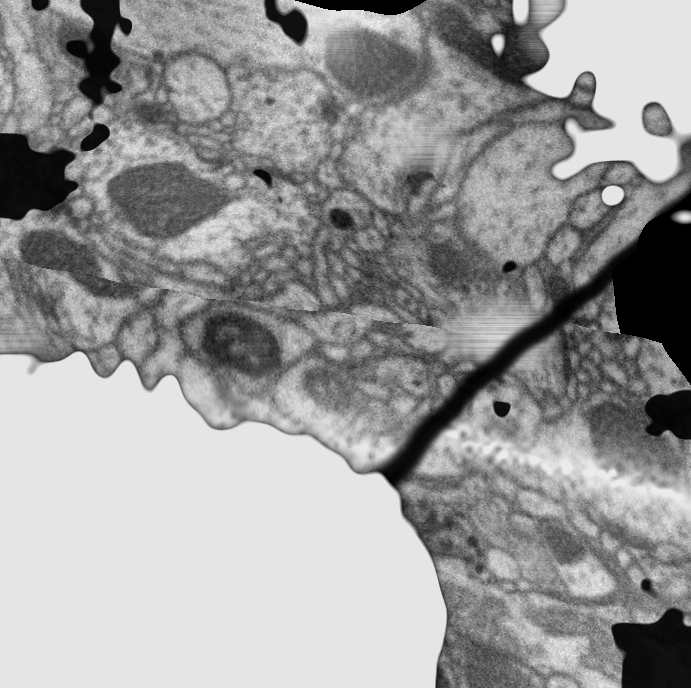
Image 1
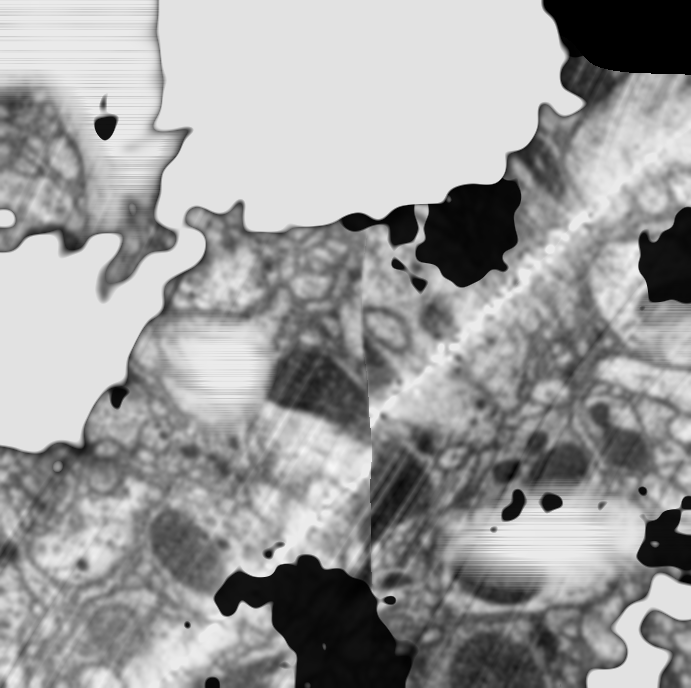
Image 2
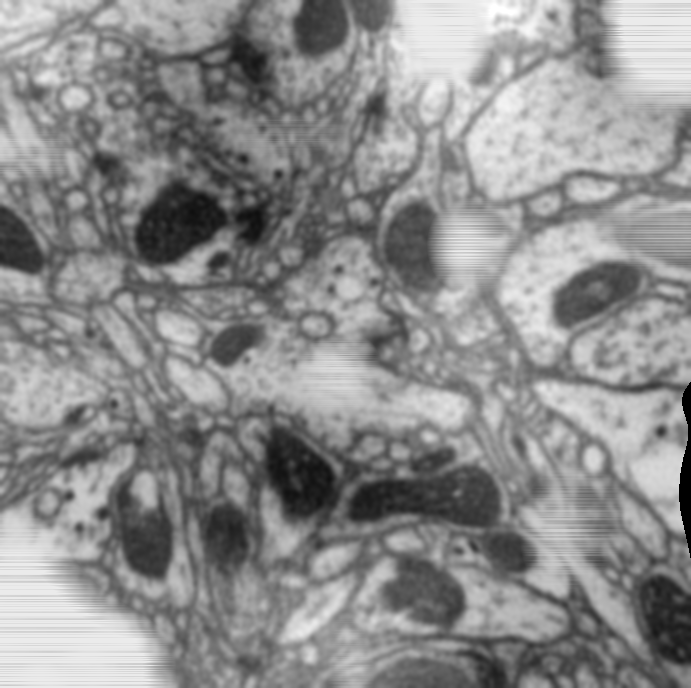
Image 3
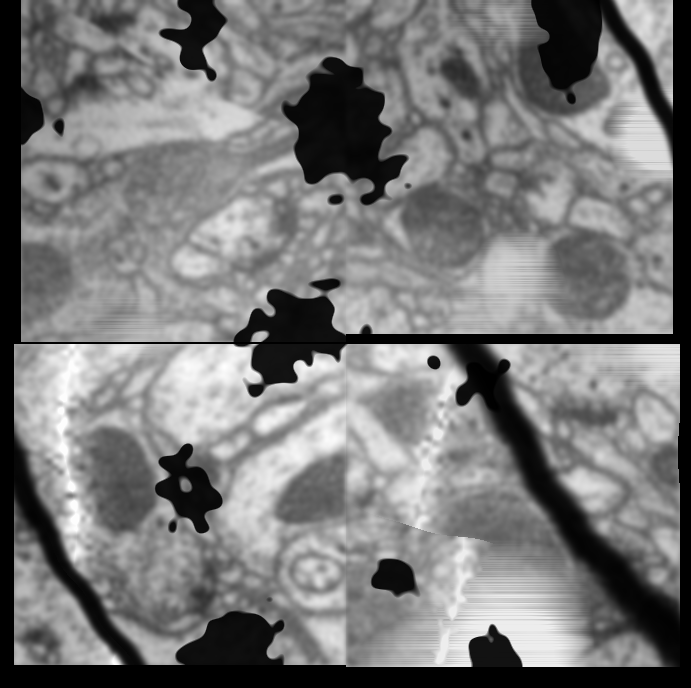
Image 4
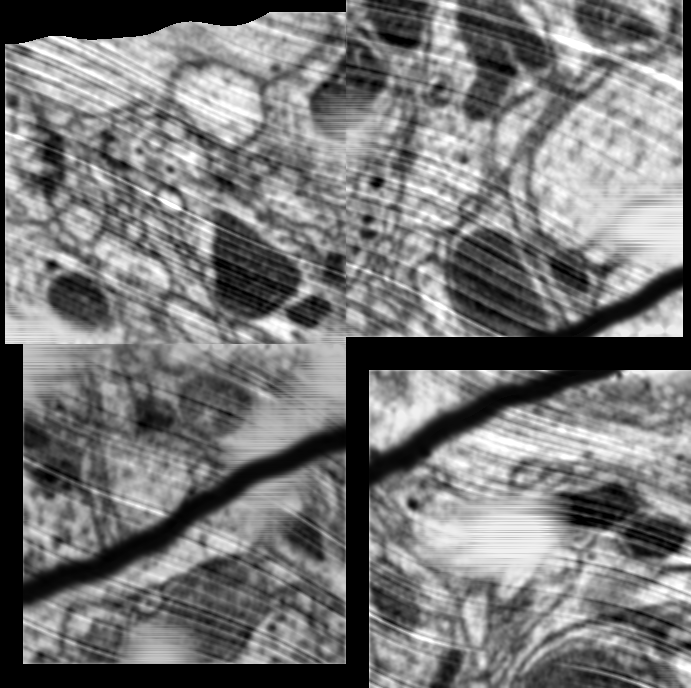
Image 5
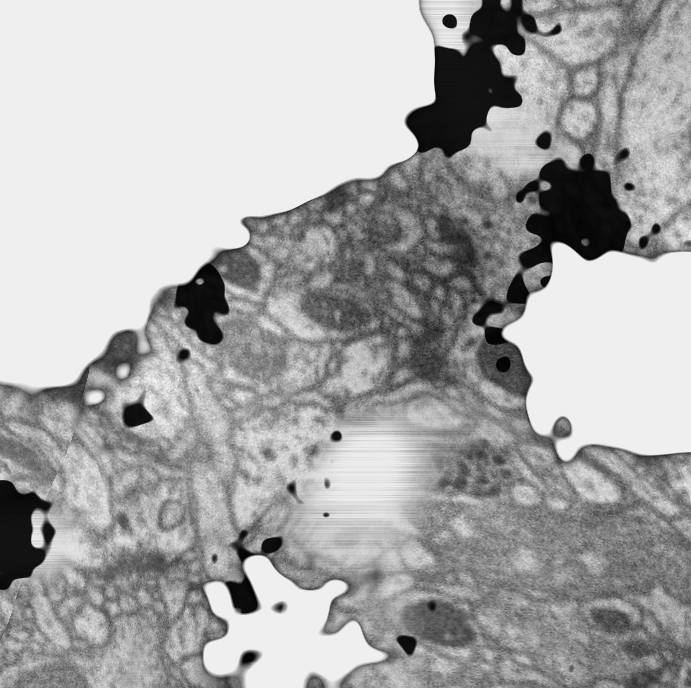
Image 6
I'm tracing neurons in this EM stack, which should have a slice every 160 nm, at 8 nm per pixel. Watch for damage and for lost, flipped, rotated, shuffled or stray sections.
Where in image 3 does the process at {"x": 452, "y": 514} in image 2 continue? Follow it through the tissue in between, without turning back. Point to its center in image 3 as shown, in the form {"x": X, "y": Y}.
{"x": 326, "y": 561}

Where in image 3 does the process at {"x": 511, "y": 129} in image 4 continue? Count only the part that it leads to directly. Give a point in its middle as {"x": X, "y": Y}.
{"x": 83, "y": 233}

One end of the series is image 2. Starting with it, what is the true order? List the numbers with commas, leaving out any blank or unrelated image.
2, 3, 5, 4, 1, 6

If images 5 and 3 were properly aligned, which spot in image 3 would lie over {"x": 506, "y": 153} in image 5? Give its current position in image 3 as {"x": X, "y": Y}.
{"x": 438, "y": 129}

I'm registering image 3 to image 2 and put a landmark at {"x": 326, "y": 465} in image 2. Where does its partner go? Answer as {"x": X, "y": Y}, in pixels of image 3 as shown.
{"x": 254, "y": 397}

